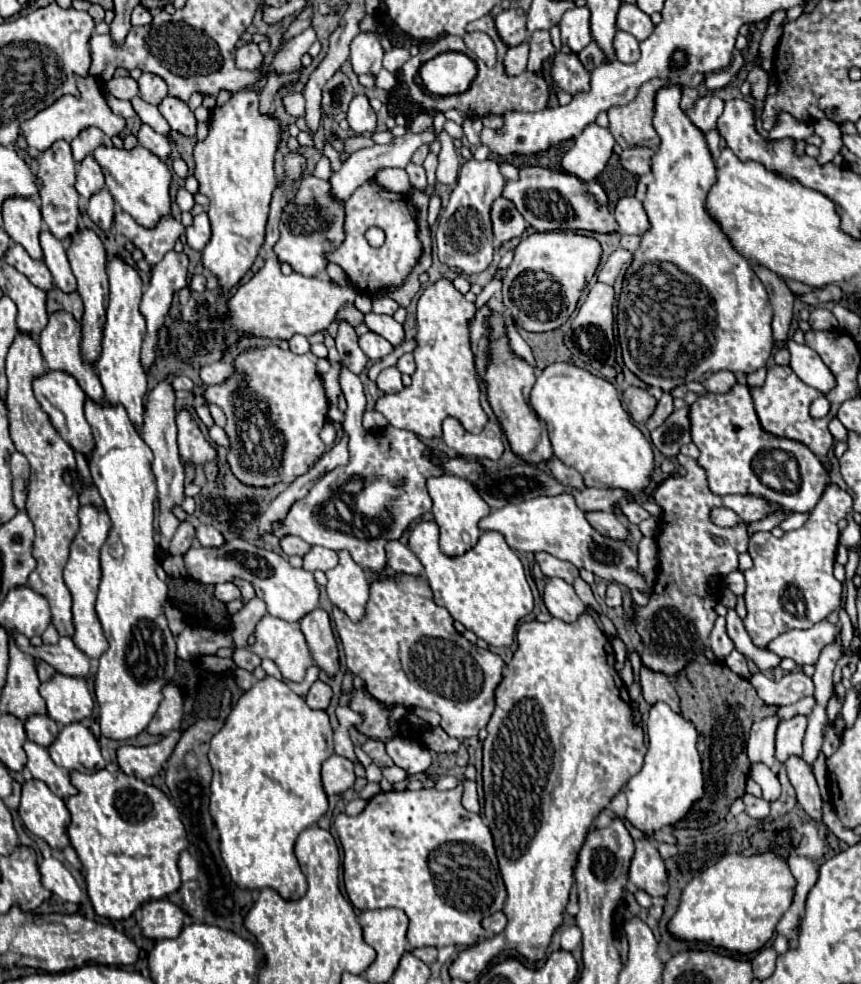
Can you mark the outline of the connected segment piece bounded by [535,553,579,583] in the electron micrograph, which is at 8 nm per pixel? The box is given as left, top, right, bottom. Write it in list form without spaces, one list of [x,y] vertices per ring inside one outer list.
[[[535,553],[535,561],[539,563],[545,577],[561,577],[567,583],[573,583],[573,579],[579,575],[577,567],[573,567],[567,561],[561,561],[549,553]]]

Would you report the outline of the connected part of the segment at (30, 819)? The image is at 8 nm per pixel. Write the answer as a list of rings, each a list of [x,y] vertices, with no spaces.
[[[39,779],[23,783],[19,817],[33,835],[45,839],[51,847],[63,849],[69,845],[67,827],[71,819],[65,801]]]

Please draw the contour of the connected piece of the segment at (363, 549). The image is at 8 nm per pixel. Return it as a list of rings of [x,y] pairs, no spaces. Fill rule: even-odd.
[[[343,363],[339,371],[339,385],[347,399],[343,429],[349,433],[349,463],[321,477],[305,499],[293,503],[289,515],[285,515],[281,523],[273,523],[273,533],[279,539],[297,535],[309,545],[321,545],[333,551],[345,549],[361,567],[381,571],[387,563],[383,549],[385,543],[389,539],[399,539],[413,525],[413,521],[431,509],[425,481],[431,475],[441,475],[443,469],[435,467],[425,457],[427,445],[421,443],[415,433],[391,429],[391,447],[385,447],[383,437],[363,429],[363,383]],[[327,501],[333,505],[325,507]]]

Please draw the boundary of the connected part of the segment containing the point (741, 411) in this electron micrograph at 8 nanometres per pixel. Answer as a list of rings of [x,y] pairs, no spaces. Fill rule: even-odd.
[[[735,383],[727,393],[703,393],[697,397],[695,403],[689,405],[689,421],[691,421],[691,441],[699,447],[699,465],[707,471],[709,487],[717,495],[729,493],[753,493],[761,495],[769,501],[775,501],[785,511],[811,511],[815,503],[821,499],[825,483],[829,475],[815,457],[809,447],[799,441],[773,437],[763,431],[753,399],[749,395],[747,385]],[[773,457],[775,459],[775,473],[783,483],[783,491],[775,491],[761,483],[755,473],[755,461]]]

